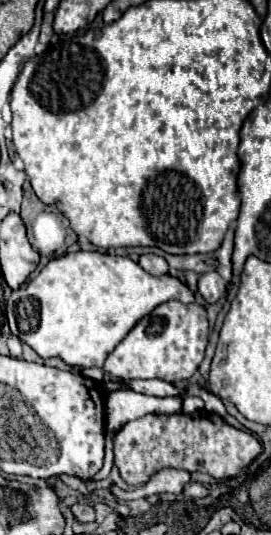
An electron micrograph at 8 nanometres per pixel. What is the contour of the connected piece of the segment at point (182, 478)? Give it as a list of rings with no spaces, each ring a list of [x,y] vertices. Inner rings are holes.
[[[165,468],[165,470],[157,472],[157,474],[155,474],[145,486],[141,486],[141,488],[135,488],[135,490],[121,490],[119,486],[111,484],[111,486],[109,486],[109,492],[111,492],[117,500],[129,502],[129,500],[137,500],[137,498],[151,496],[151,494],[163,494],[163,492],[179,494],[179,492],[183,490],[183,486],[189,484],[189,482],[191,482],[189,472]]]

